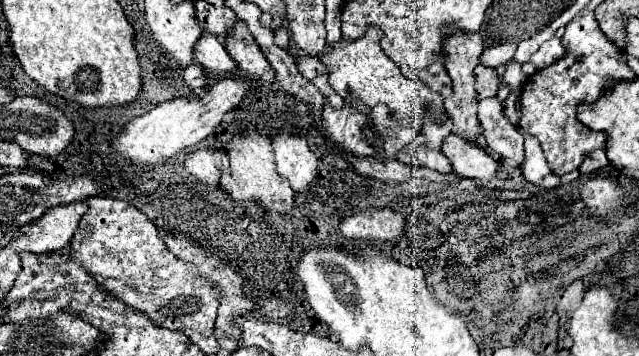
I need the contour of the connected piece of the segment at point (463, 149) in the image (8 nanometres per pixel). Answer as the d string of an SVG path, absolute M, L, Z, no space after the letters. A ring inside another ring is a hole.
M448 134L448 138L444 138L444 148L440 150L450 160L454 172L462 178L488 180L496 174L498 164L492 156L488 156L482 146L468 144L468 140L458 138L456 134Z

